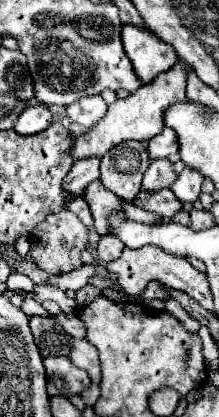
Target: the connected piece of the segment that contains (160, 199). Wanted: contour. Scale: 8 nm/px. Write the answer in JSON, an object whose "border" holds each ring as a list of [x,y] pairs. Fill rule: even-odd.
{"border":[[[163,188],[159,192],[139,192],[137,198],[133,200],[135,206],[155,212],[159,216],[163,216],[165,220],[171,220],[179,210],[181,210],[181,202],[175,198],[175,194],[169,188]]]}

